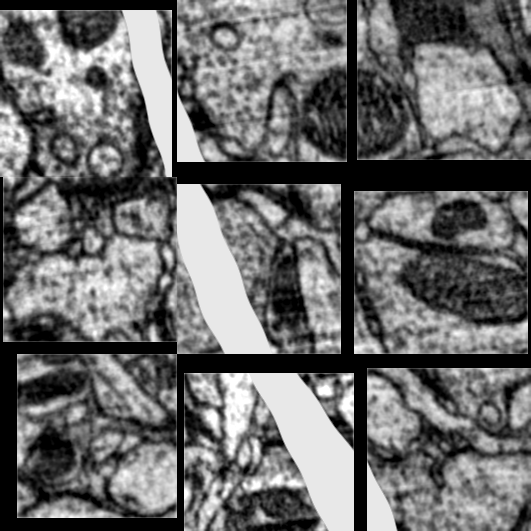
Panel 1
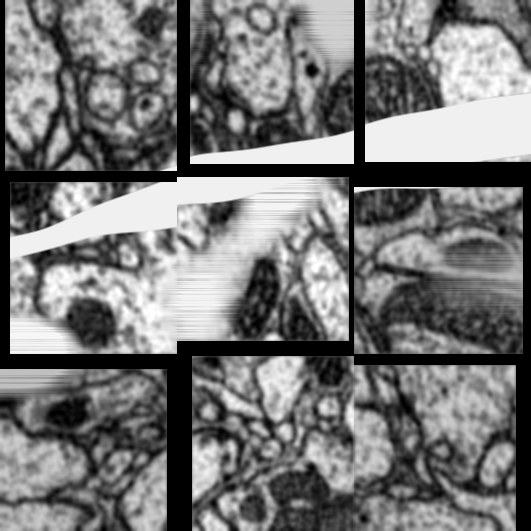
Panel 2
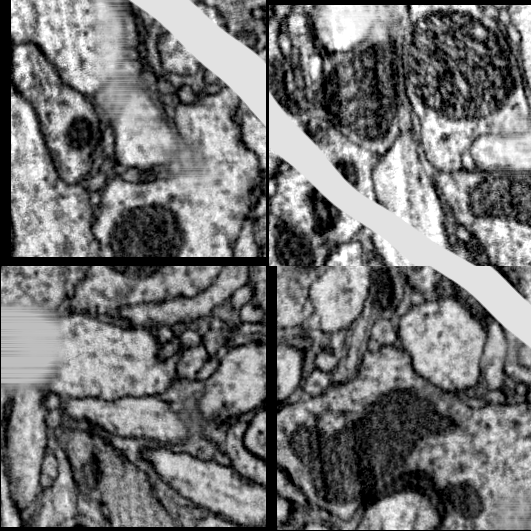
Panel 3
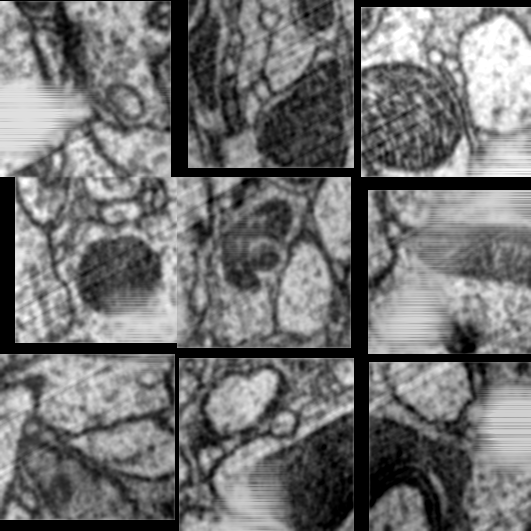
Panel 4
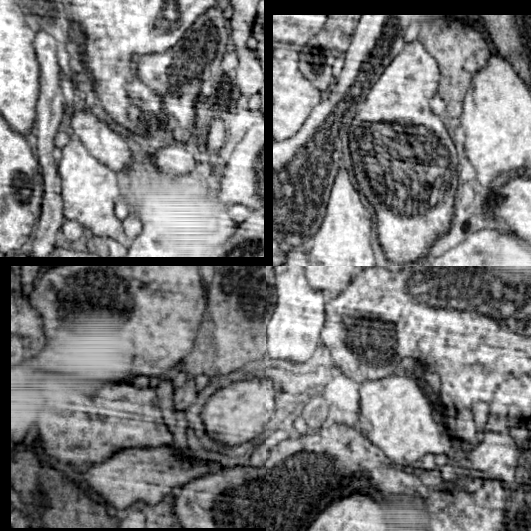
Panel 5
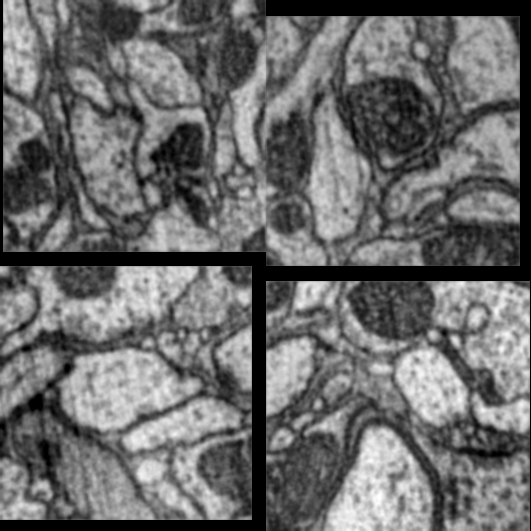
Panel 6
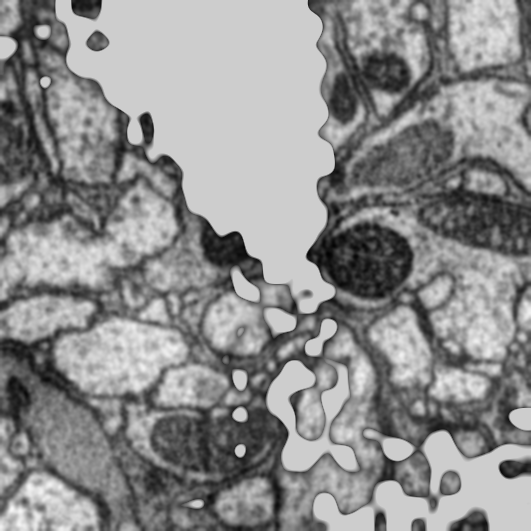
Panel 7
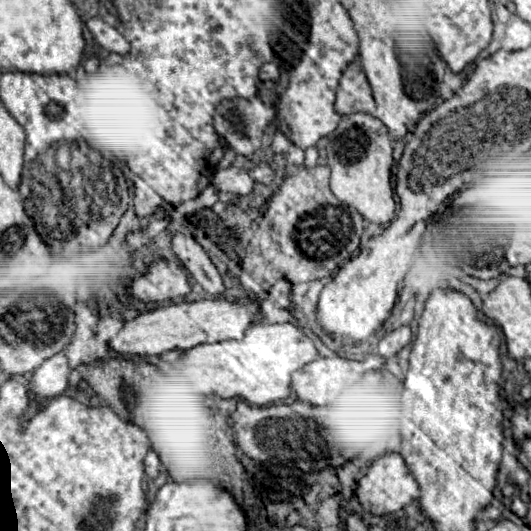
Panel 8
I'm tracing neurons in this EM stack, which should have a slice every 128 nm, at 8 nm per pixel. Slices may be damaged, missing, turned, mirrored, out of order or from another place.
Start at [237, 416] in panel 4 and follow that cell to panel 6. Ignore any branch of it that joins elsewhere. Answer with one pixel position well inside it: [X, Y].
[277, 377]

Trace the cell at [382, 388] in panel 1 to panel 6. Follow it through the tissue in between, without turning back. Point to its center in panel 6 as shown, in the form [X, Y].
[429, 379]

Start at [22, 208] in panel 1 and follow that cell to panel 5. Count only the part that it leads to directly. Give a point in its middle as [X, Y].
[90, 189]

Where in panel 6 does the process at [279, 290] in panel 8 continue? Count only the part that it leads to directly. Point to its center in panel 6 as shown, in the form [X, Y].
[193, 342]

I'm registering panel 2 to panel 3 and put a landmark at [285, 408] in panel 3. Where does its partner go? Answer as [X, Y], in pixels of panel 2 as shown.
[236, 474]

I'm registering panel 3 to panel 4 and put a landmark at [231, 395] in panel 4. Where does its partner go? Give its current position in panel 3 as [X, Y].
[255, 355]

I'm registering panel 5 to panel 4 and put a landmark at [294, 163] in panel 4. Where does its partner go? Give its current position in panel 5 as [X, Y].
[281, 224]

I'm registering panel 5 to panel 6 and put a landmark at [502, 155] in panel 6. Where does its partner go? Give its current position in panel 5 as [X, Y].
[513, 210]

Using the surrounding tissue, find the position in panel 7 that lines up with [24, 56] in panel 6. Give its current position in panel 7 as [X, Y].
[6, 17]

